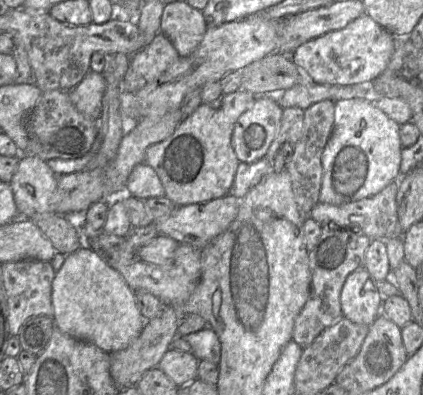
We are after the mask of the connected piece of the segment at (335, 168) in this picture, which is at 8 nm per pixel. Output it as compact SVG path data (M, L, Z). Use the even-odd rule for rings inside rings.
M372 100L335 102L334 127L322 154L319 202L342 205L373 196L400 178L400 127Z

